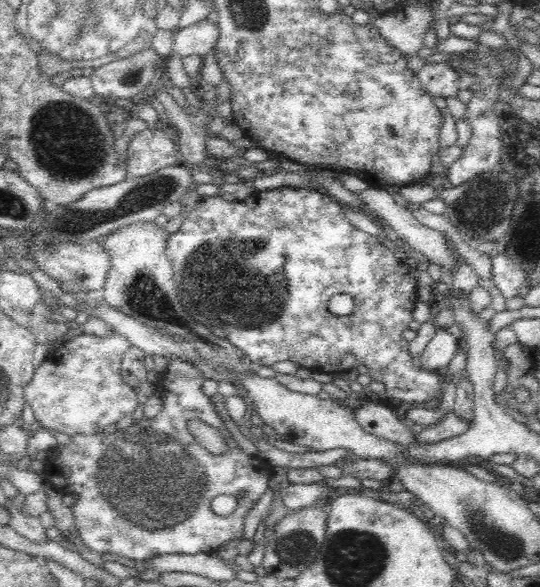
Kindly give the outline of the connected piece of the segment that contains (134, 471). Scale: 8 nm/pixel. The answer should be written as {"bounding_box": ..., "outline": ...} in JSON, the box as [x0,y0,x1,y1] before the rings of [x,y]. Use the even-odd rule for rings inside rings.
{"bounding_box":[42,358,269,562],"outline":[[[166,358],[167,366],[164,369],[165,378],[164,386],[160,390],[160,396],[162,399],[162,406],[158,414],[153,418],[145,417],[141,421],[133,422],[133,425],[120,430],[113,435],[99,435],[99,434],[75,434],[71,436],[71,442],[68,445],[58,445],[54,446],[47,453],[43,465],[42,477],[45,480],[47,486],[51,486],[54,490],[60,491],[62,494],[76,496],[76,506],[72,506],[72,514],[74,515],[74,523],[76,529],[78,529],[78,538],[80,542],[99,555],[102,554],[114,554],[134,560],[137,562],[148,561],[149,559],[157,558],[158,556],[163,556],[164,554],[200,554],[200,553],[210,553],[216,552],[216,550],[231,540],[243,539],[243,530],[245,516],[248,512],[256,505],[256,502],[261,500],[261,497],[267,492],[269,476],[266,472],[256,471],[256,466],[260,463],[262,457],[258,455],[247,456],[242,453],[230,431],[226,429],[224,423],[222,423],[218,413],[214,411],[210,397],[207,397],[202,391],[202,383],[206,379],[205,376],[191,363],[186,362],[183,358]],[[190,419],[200,419],[204,424],[218,430],[224,440],[226,445],[228,445],[228,452],[224,454],[210,454],[195,438],[190,434],[188,430],[188,421]],[[219,495],[232,495],[236,497],[238,501],[238,507],[232,514],[228,516],[219,516],[214,514],[211,508],[211,502]]]}

